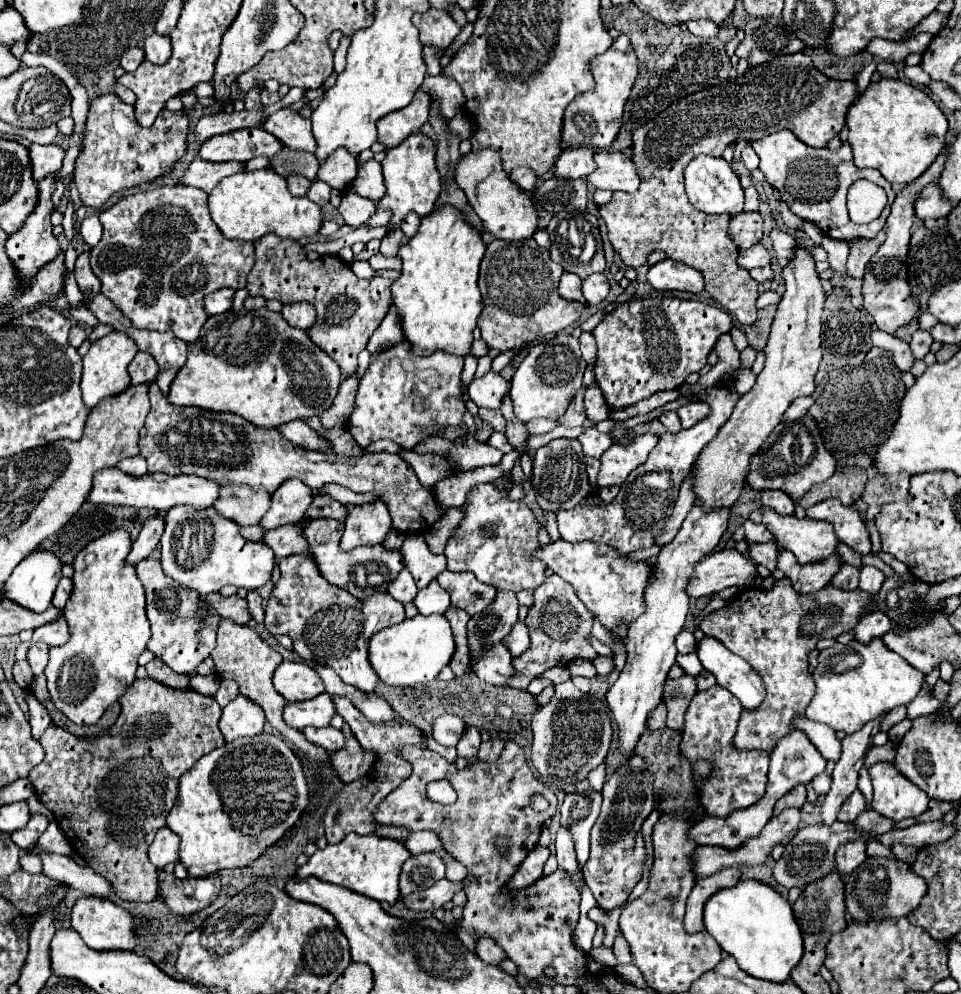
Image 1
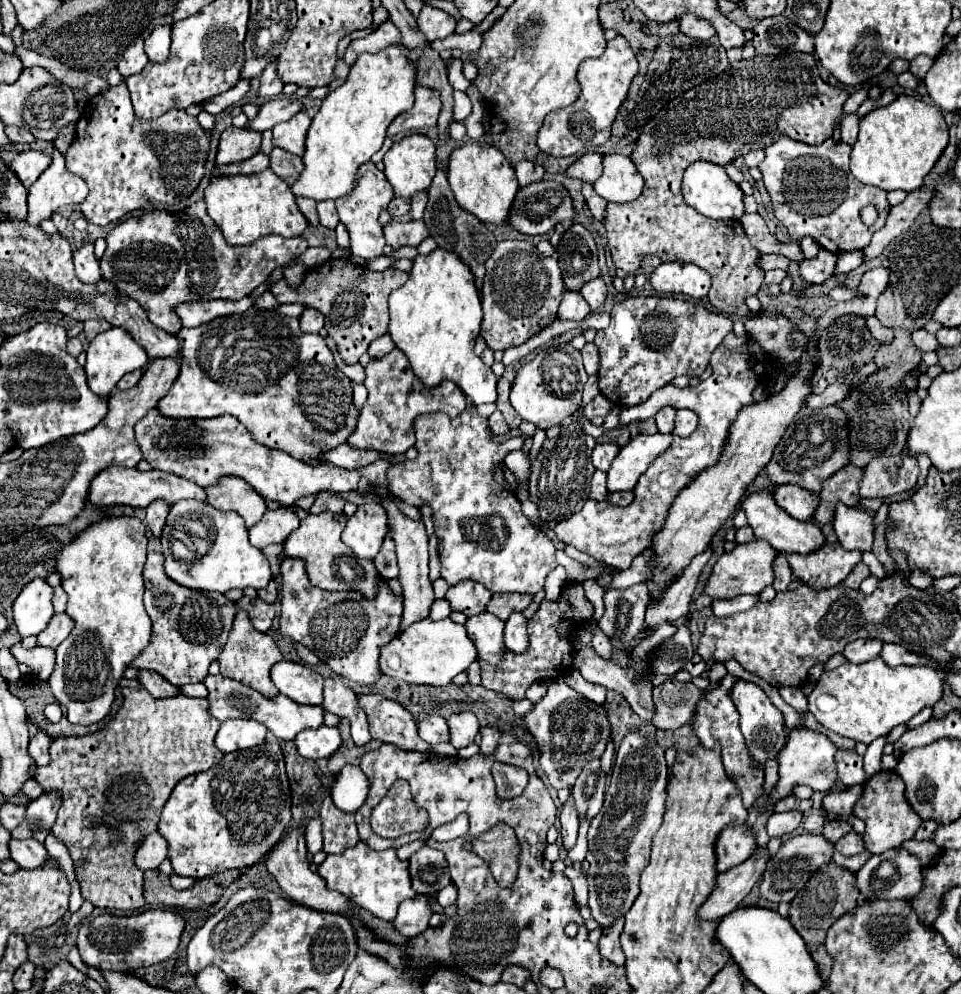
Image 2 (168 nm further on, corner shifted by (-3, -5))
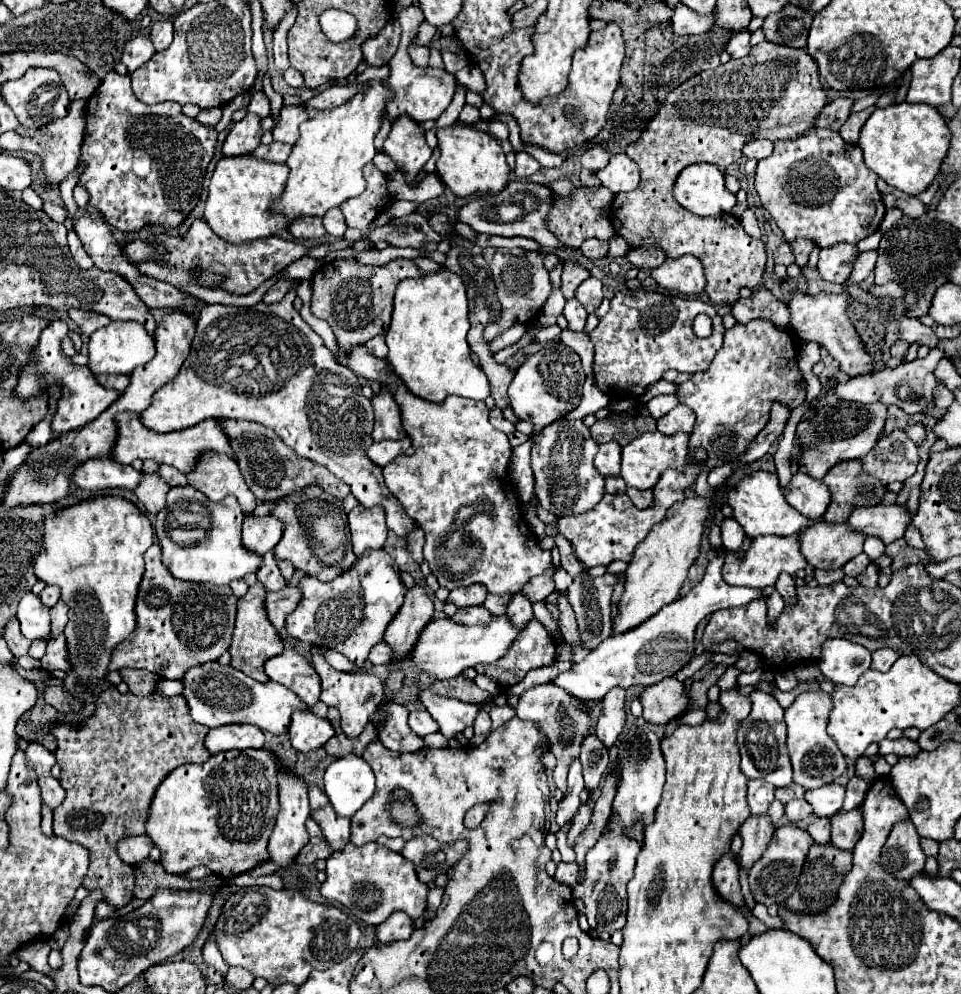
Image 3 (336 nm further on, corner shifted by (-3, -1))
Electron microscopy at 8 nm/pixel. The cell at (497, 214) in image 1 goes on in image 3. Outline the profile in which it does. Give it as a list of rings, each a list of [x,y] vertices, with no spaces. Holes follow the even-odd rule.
[[[451,125],[451,127],[439,129],[437,139],[439,139],[439,149],[441,149],[441,157],[437,161],[439,177],[457,197],[469,197],[469,195],[475,195],[475,193],[479,197],[495,197],[497,193],[501,193],[509,185],[511,169],[507,165],[507,159],[505,159],[505,153],[503,153],[499,141],[491,133],[477,131],[471,125]]]

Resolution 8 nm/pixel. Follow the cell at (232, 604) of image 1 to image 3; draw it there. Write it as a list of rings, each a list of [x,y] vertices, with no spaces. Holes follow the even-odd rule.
[[[285,587],[277,593],[267,591],[265,597],[265,611],[267,611],[267,619],[271,621],[271,625],[281,631],[285,625],[285,617],[297,607],[301,599],[301,593],[297,587]]]

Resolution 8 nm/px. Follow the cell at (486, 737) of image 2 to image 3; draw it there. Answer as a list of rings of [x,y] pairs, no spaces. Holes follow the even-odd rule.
[[[479,711],[479,717],[475,719],[475,735],[487,735],[491,731],[491,719],[489,719],[489,713],[487,711]]]

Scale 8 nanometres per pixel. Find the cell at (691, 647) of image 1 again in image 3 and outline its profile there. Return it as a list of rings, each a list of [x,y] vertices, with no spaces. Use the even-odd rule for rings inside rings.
[[[713,549],[709,551],[707,557],[709,557],[709,565],[703,581],[697,583],[685,597],[679,597],[677,601],[665,605],[655,617],[649,617],[639,627],[619,635],[611,635],[607,641],[595,647],[587,659],[575,663],[565,673],[559,673],[559,677],[553,679],[553,683],[567,689],[567,693],[571,693],[581,701],[603,701],[605,693],[611,691],[613,687],[623,687],[623,689],[629,689],[631,685],[647,687],[665,677],[673,677],[679,669],[683,669],[693,659],[693,651],[695,651],[693,635],[695,635],[695,627],[703,617],[715,613],[717,609],[741,607],[761,597],[759,589],[731,587],[723,581],[721,565],[725,557],[725,549]]]

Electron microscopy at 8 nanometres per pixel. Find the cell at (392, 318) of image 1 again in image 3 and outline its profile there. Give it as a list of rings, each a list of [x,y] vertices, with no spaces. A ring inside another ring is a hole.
[[[377,335],[377,337],[369,339],[369,341],[365,343],[365,347],[367,347],[367,351],[373,353],[377,359],[385,359],[385,357],[387,357],[387,345],[385,345],[385,337],[383,337],[383,335]]]

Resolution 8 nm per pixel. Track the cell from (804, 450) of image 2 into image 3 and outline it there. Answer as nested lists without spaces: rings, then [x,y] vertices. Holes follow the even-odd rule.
[[[821,405],[813,409],[809,419],[801,419],[797,425],[797,445],[805,449],[797,453],[791,463],[797,469],[805,469],[805,473],[813,479],[823,479],[825,473],[847,459],[863,459],[877,443],[877,437],[885,425],[887,407],[885,405]]]

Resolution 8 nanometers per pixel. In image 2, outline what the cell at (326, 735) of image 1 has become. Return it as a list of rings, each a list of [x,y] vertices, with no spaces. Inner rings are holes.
[[[321,727],[321,729],[305,729],[295,737],[297,753],[307,759],[319,759],[319,757],[331,757],[339,745],[341,735],[337,727]]]

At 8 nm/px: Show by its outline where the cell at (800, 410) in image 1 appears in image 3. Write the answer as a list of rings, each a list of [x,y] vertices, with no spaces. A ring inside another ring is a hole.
[[[931,349],[925,359],[915,359],[911,363],[901,363],[895,369],[883,369],[883,371],[875,371],[875,373],[869,373],[869,375],[851,377],[849,381],[835,385],[835,395],[839,399],[853,401],[853,403],[881,401],[885,405],[897,405],[907,413],[921,413],[923,407],[931,405],[931,393],[933,393],[933,387],[937,383],[935,375],[933,375],[933,369],[935,369],[935,365],[939,363],[941,357],[943,357],[943,353],[939,349]]]

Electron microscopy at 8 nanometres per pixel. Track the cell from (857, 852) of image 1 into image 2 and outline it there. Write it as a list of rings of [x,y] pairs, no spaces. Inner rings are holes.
[[[855,831],[843,835],[837,843],[835,843],[835,849],[843,855],[857,855],[857,853],[863,853],[863,839],[861,835],[857,835]]]

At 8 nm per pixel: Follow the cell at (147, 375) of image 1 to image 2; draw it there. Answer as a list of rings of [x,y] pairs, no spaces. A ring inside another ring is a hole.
[[[139,369],[139,371],[131,371],[131,373],[123,375],[123,379],[119,381],[117,389],[121,389],[121,391],[123,391],[123,389],[131,389],[131,387],[135,387],[135,385],[137,385],[137,381],[141,379],[143,371],[145,371],[145,369]]]

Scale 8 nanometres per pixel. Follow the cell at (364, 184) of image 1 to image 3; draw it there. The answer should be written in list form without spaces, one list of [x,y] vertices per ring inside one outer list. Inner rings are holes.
[[[367,163],[363,167],[363,175],[367,181],[367,189],[353,197],[347,199],[345,203],[341,203],[341,211],[345,215],[345,223],[347,227],[355,227],[361,231],[361,239],[371,245],[369,235],[371,235],[371,223],[375,221],[375,217],[387,209],[391,197],[387,191],[387,177],[373,165]]]

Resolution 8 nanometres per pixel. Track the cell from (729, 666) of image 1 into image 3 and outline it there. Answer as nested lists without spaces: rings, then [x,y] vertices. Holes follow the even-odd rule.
[[[753,691],[749,697],[751,697],[751,713],[747,715],[747,719],[739,721],[739,727],[737,727],[741,771],[747,779],[763,779],[775,787],[789,787],[793,785],[793,775],[791,775],[791,763],[787,755],[787,745],[785,745],[787,727],[783,719],[783,707],[777,703],[773,695],[765,691]],[[755,733],[757,733],[757,739],[755,739]]]

